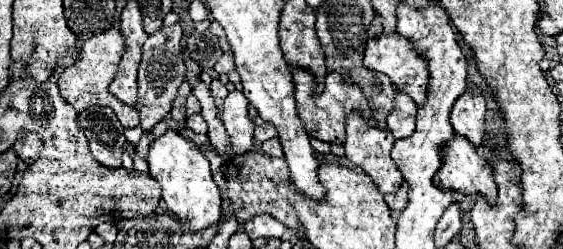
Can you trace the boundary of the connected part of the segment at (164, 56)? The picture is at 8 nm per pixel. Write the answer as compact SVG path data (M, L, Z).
M175 22L169 28L161 28L155 34L147 38L143 44L143 58L139 64L139 100L135 104L135 110L141 116L141 128L149 132L157 122L161 122L167 112L171 110L171 104L177 96L177 88L185 80L185 62L181 54L181 24Z

